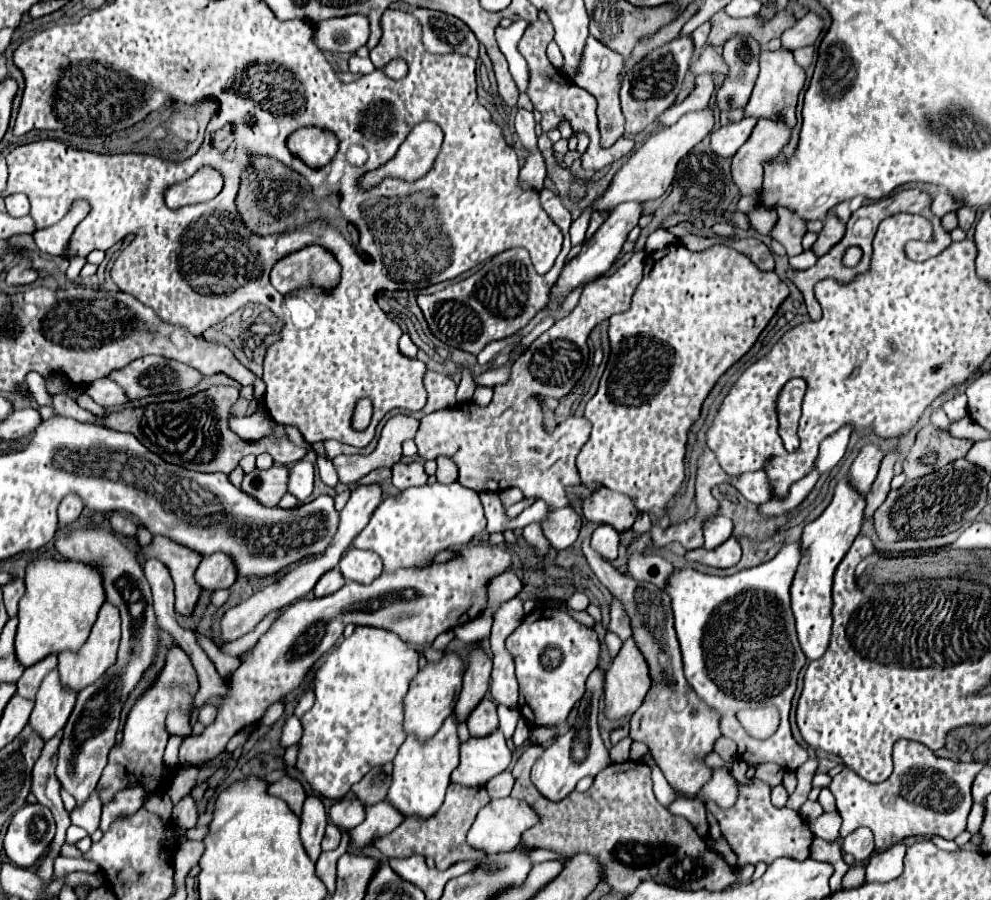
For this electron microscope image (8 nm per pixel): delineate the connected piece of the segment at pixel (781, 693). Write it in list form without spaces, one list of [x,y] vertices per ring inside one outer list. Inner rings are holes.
[[[800,543],[786,545],[770,563],[730,577],[704,575],[692,569],[674,571],[666,593],[672,597],[674,627],[682,647],[684,675],[696,695],[720,713],[720,731],[738,745],[738,759],[750,767],[776,763],[798,769],[808,753],[792,739],[788,713],[796,679],[806,663],[798,645],[790,611],[790,583],[800,561]],[[772,705],[780,711],[780,727],[768,741],[750,737],[736,719],[740,709]]]

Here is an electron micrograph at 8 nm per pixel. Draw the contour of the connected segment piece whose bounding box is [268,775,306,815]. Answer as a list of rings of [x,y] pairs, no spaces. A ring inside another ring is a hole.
[[[286,775],[286,777],[278,779],[278,781],[274,781],[268,791],[270,791],[272,795],[284,799],[284,801],[290,805],[290,809],[292,809],[296,815],[300,815],[302,803],[304,803],[304,799],[306,799],[306,793],[304,793],[304,787],[302,787],[302,783],[300,783],[298,779]]]

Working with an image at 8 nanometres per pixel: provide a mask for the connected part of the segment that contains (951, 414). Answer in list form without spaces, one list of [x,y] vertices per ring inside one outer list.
[[[964,393],[956,395],[956,397],[950,399],[948,403],[944,403],[942,409],[944,409],[944,413],[948,415],[948,419],[950,419],[952,423],[964,419],[964,417],[968,415],[968,411],[966,411],[966,395],[964,395]]]

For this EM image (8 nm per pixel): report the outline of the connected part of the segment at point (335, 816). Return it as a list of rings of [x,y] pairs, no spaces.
[[[340,799],[330,807],[330,821],[340,829],[352,829],[364,821],[364,803],[360,799]]]

